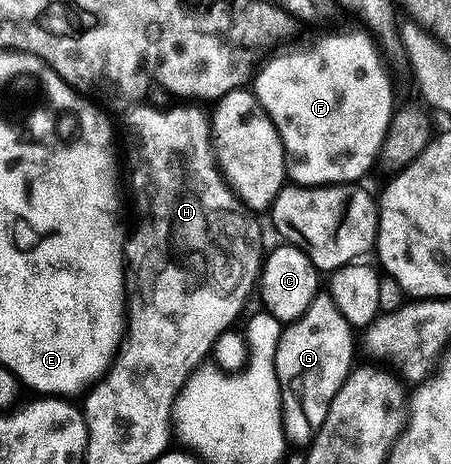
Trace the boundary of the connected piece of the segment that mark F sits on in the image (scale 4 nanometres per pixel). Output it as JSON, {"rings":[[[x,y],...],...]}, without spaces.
{"rings":[[[366,31],[361,32],[335,32],[332,36],[323,36],[316,44],[311,44],[308,48],[295,48],[292,52],[283,52],[280,56],[275,56],[272,60],[267,60],[263,64],[263,69],[256,71],[253,76],[253,91],[255,97],[259,99],[259,105],[267,111],[267,117],[273,122],[277,134],[283,143],[283,151],[287,157],[287,171],[290,179],[297,184],[308,186],[318,186],[320,184],[350,184],[362,181],[362,176],[377,164],[379,152],[382,150],[386,140],[387,131],[390,129],[391,116],[397,109],[395,102],[395,88],[391,85],[391,76],[383,69],[385,63],[381,55],[380,47]]]}

